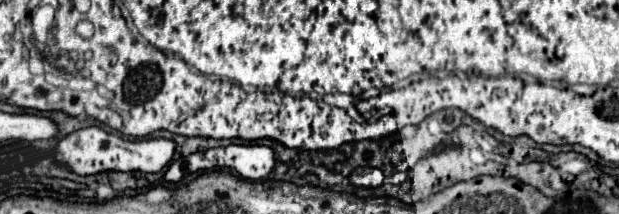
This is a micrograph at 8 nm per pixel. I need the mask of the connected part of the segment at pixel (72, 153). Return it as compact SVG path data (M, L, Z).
M98 126L82 128L58 142L56 158L66 164L76 174L98 174L102 170L118 170L118 172L158 172L172 160L176 150L176 142L168 138L150 138L150 140L124 140L116 134L108 134Z

